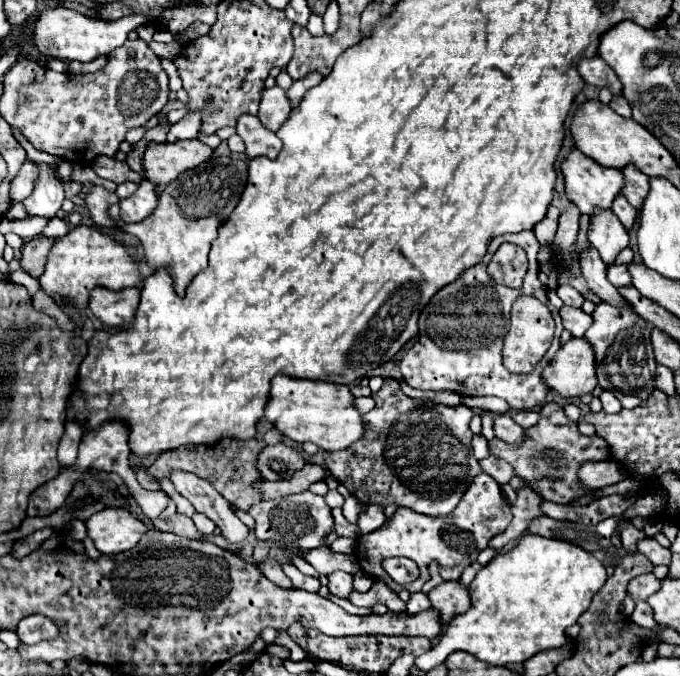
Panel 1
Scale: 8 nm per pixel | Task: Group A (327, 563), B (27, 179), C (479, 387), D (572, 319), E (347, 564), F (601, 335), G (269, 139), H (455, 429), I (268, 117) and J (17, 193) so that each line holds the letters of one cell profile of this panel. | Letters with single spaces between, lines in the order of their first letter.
A E
B J
C
D
F
G
H
I

